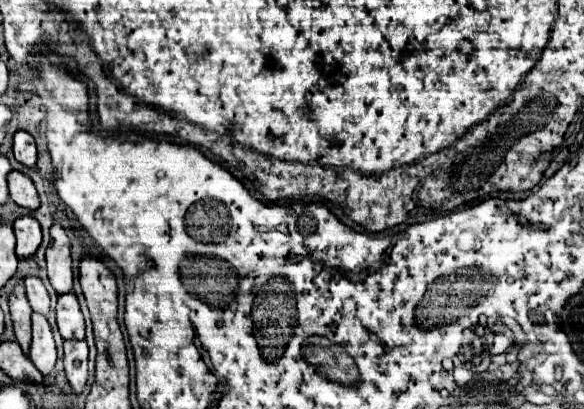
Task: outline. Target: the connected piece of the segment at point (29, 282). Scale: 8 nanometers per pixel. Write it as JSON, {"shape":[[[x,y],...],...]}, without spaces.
{"shape":[[[28,275],[28,277],[24,279],[24,284],[28,301],[30,301],[30,307],[34,309],[36,313],[48,315],[48,309],[50,309],[50,297],[48,297],[48,291],[46,291],[44,283],[40,281],[40,277]]]}

